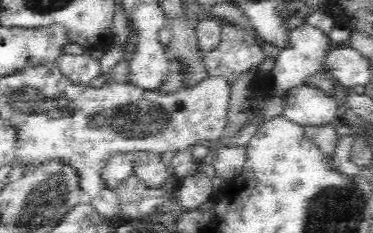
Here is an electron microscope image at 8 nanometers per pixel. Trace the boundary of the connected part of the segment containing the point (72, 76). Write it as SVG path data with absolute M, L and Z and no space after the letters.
M64 54L56 64L60 73L74 85L88 86L94 77L102 74L99 58L95 55Z

